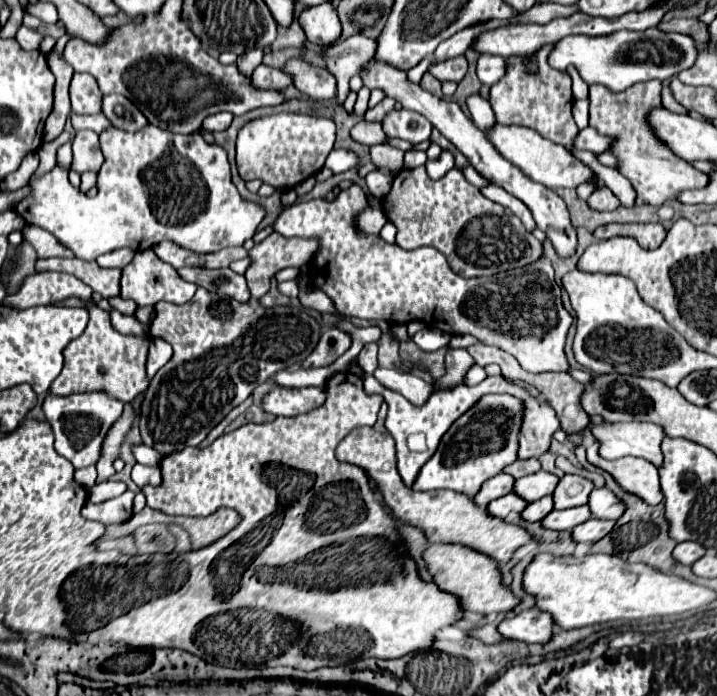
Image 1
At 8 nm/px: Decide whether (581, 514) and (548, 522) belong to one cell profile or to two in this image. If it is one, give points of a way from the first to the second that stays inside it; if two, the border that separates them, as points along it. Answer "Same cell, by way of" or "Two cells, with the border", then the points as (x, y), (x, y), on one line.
Same cell, by way of (562, 522)

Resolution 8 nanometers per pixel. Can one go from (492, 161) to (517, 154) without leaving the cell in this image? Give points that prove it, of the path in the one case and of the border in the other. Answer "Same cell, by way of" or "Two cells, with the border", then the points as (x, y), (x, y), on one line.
Two cells, with the border (486, 132), (489, 141), (492, 141), (493, 147), (507, 161), (521, 169), (533, 181), (542, 183), (549, 187), (549, 189), (556, 190)

